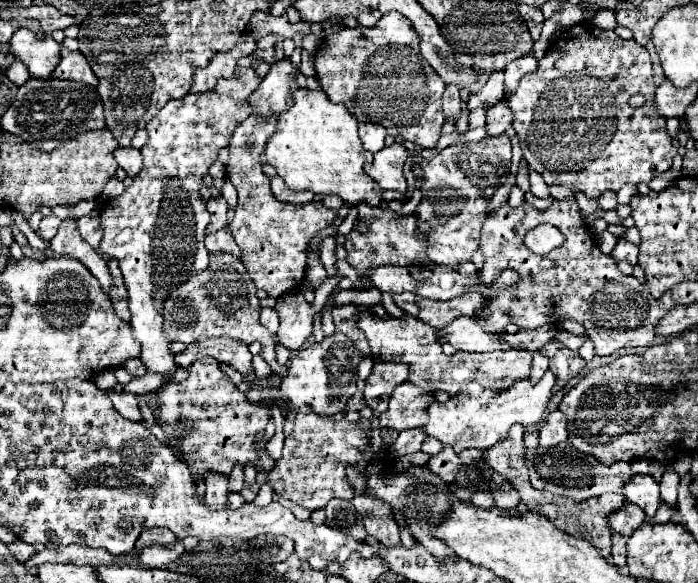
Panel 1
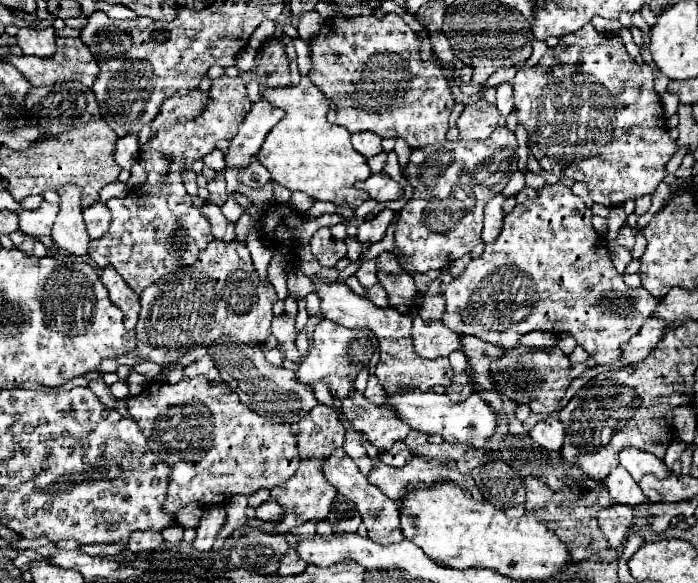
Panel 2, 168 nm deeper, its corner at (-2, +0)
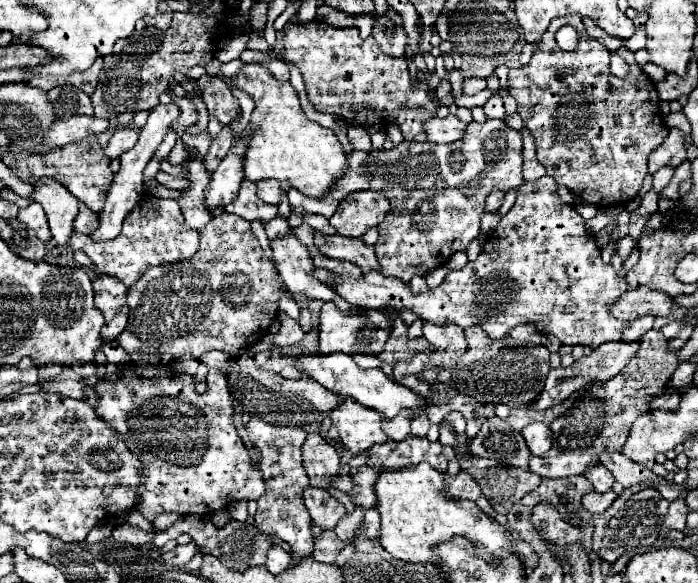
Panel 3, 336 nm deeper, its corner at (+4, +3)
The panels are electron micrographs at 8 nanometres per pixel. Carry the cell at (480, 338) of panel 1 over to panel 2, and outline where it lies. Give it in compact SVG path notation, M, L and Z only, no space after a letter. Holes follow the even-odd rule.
M416 317L412 321L410 337L414 339L416 355L422 355L424 359L446 357L452 351L458 351L462 347L460 335L450 331L442 321L426 325L420 317Z

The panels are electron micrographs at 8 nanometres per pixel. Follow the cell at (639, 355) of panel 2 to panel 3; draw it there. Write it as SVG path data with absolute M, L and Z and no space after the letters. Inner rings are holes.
M618 340L618 342L606 342L606 344L600 344L596 350L592 350L592 354L582 356L580 360L576 360L572 366L550 370L550 374L546 378L546 386L540 392L540 396L538 396L538 400L536 400L536 404L532 408L546 410L546 408L556 406L562 400L566 400L572 392L582 390L586 386L586 382L598 382L598 380L610 380L610 378L614 378L636 356L638 348L640 348L640 342L622 342L622 340Z

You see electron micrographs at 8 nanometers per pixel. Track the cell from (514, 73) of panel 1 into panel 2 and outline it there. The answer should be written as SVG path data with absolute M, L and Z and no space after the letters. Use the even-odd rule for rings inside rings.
M502 83L496 91L496 109L500 111L502 117L510 115L514 107L514 101L512 101L512 85L510 83Z

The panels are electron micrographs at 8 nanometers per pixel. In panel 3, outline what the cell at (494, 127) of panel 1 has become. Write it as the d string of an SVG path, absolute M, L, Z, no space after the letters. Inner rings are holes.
M448 114L446 118L432 118L424 124L424 130L428 132L428 142L434 144L450 144L456 140L462 140L466 134L466 122L458 120L454 114Z

